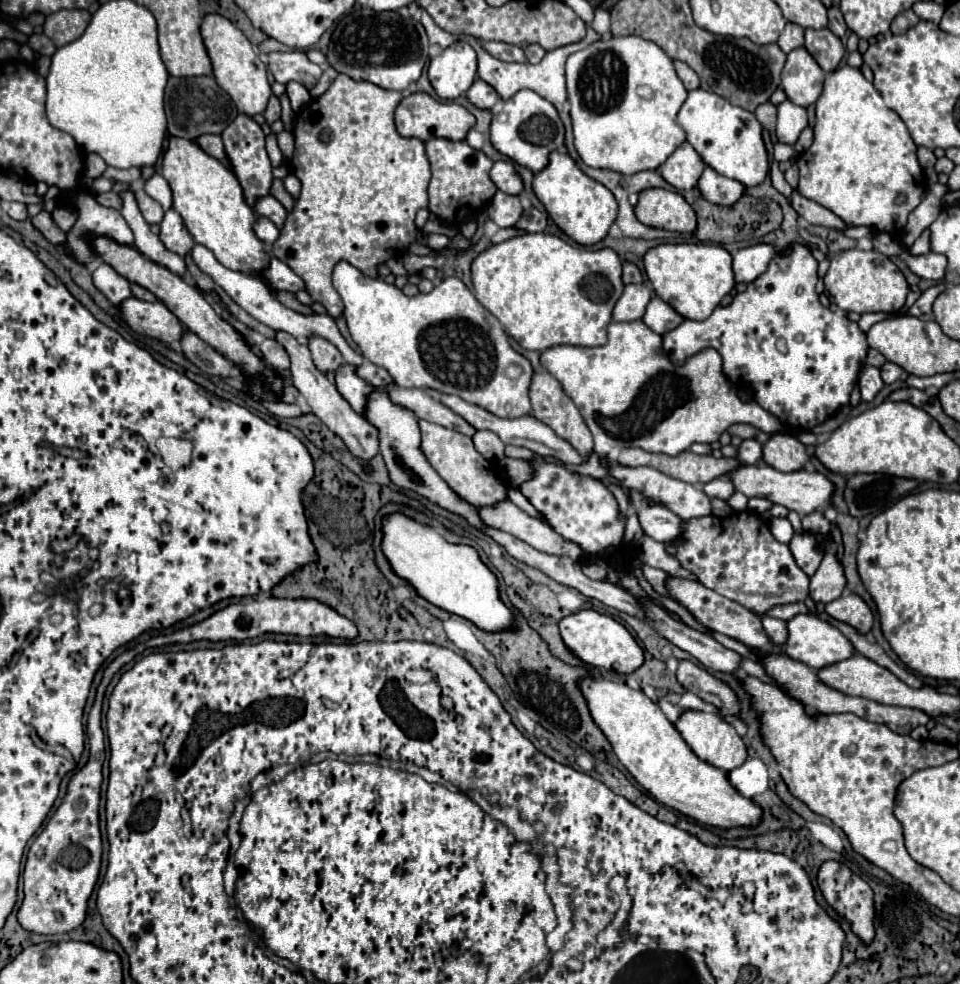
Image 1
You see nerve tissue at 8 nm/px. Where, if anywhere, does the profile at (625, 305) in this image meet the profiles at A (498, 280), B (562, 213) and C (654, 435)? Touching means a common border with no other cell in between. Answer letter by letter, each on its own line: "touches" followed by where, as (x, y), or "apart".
A: touches (616, 302)
B: apart
C: touches (626, 321)

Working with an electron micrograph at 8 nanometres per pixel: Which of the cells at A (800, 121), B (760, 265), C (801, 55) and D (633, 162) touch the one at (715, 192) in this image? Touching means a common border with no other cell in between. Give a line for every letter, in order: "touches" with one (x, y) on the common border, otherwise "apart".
A: apart
B: apart
C: apart
D: apart

